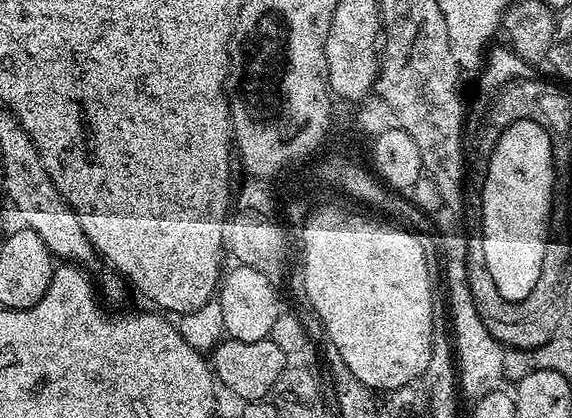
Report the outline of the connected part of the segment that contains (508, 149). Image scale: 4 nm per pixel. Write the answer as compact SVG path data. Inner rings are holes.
M529 121L512 123L501 130L484 174L482 252L504 299L527 298L533 283L540 279L542 252L550 239L550 188L554 184L548 131Z

